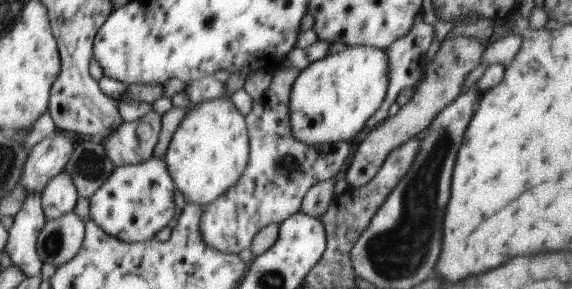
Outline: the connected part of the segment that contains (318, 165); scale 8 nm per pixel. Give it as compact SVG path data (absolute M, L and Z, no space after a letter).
M284 68L279 70L272 79L270 88L257 99L253 99L251 112L245 116L249 136L249 158L242 176L238 182L228 188L223 196L214 200L212 204L203 208L203 220L200 224L200 234L204 242L212 248L219 249L220 252L239 254L244 249L251 246L252 239L260 232L262 227L276 223L280 225L287 218L301 210L302 200L306 192L320 181L334 179L336 174L342 170L344 163L347 163L350 156L351 142L336 142L328 144L318 144L318 146L308 146L292 136L292 126L290 122L290 93L292 84L296 82L300 70L294 68Z

